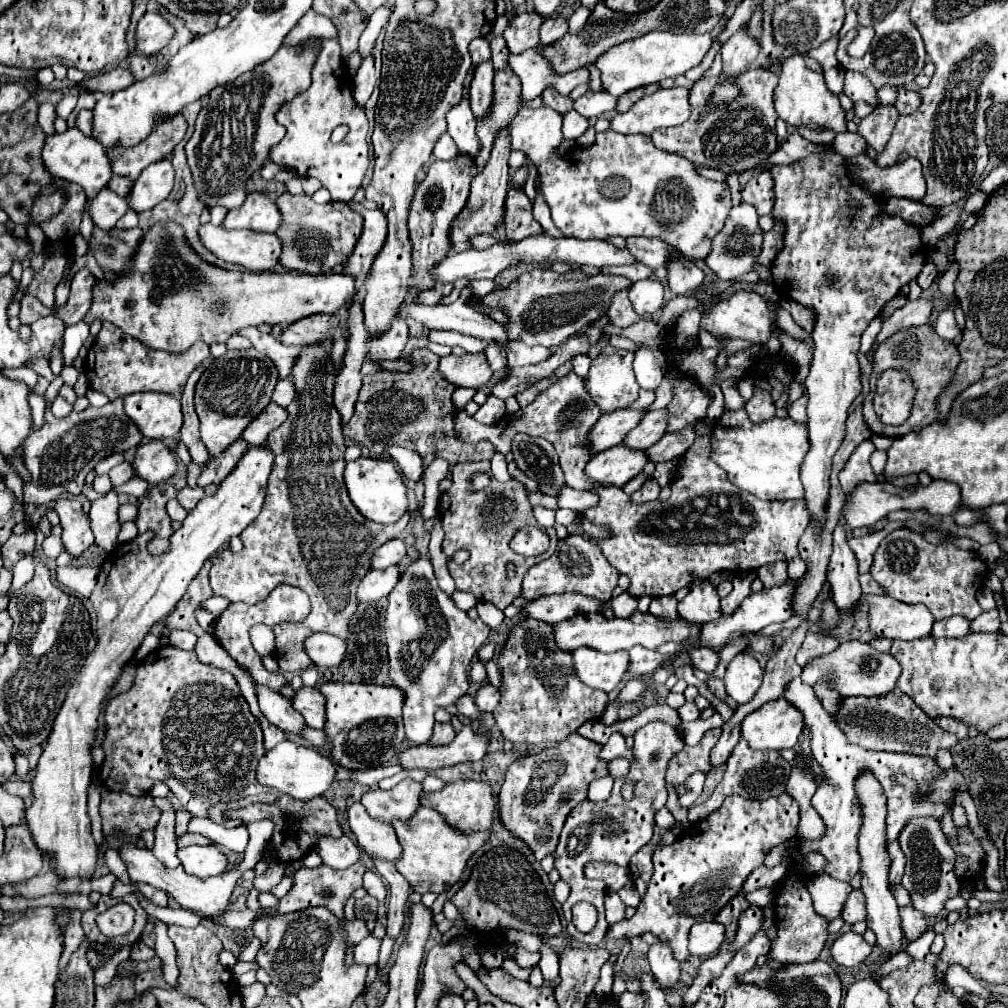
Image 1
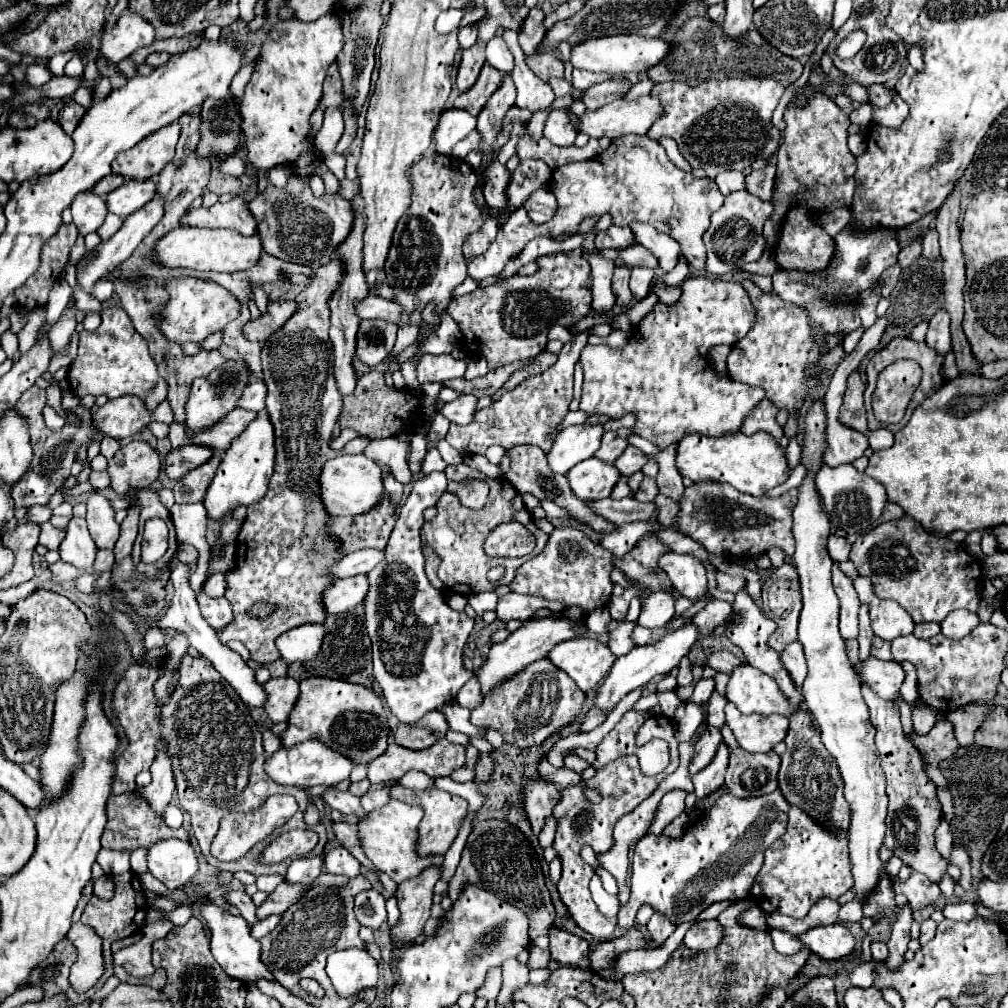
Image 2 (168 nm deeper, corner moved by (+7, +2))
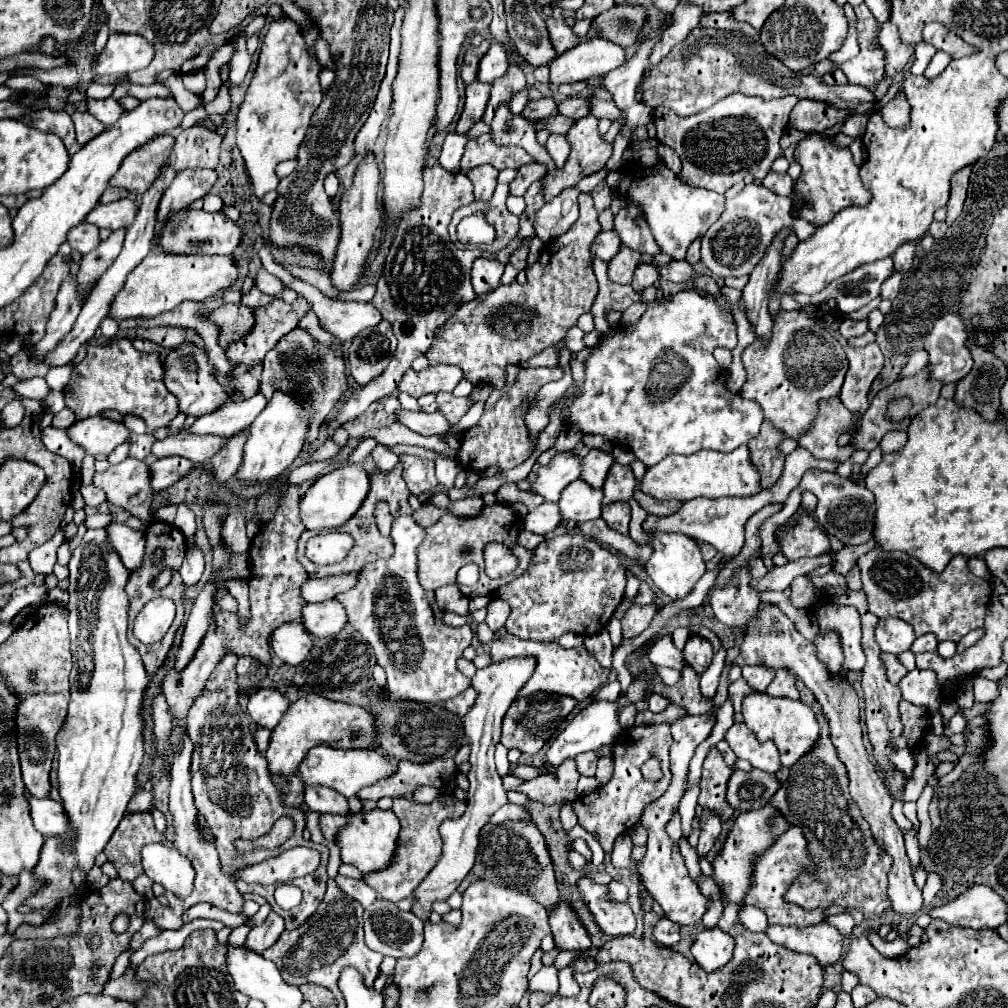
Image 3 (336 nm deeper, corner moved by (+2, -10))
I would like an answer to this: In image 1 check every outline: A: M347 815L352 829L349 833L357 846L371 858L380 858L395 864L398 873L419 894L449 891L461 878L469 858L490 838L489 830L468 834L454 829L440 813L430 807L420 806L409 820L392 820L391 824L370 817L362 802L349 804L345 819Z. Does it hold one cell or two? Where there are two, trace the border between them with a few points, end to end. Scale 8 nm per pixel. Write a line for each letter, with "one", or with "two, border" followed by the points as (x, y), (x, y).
A: two, border (391, 824), (401, 849), (395, 863)

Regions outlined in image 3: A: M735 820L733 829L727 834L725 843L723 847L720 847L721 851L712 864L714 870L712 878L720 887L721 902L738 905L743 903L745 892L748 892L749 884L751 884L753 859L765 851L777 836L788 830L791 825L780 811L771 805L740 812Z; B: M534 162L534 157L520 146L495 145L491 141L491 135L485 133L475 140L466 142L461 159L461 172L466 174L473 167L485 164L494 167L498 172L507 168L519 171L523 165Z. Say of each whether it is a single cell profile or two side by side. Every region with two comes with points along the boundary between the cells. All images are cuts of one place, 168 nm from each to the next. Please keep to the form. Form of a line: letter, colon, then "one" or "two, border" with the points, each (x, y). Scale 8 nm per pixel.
A: one
B: one

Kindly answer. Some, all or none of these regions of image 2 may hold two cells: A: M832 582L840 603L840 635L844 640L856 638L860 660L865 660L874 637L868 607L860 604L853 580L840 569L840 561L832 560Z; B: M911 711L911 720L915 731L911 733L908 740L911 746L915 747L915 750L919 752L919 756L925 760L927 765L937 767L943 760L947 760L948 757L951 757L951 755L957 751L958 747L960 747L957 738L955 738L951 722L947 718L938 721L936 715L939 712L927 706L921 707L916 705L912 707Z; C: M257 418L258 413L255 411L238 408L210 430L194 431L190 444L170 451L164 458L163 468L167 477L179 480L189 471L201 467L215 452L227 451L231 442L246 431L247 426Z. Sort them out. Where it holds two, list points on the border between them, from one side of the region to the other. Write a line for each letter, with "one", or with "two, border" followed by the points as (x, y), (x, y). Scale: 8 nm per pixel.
A: two, border (860, 604), (857, 612), (856, 637)
B: two, border (937, 720), (925, 733), (919, 734), (915, 731)
C: two, border (190, 443), (205, 444), (211, 446), (216, 451)

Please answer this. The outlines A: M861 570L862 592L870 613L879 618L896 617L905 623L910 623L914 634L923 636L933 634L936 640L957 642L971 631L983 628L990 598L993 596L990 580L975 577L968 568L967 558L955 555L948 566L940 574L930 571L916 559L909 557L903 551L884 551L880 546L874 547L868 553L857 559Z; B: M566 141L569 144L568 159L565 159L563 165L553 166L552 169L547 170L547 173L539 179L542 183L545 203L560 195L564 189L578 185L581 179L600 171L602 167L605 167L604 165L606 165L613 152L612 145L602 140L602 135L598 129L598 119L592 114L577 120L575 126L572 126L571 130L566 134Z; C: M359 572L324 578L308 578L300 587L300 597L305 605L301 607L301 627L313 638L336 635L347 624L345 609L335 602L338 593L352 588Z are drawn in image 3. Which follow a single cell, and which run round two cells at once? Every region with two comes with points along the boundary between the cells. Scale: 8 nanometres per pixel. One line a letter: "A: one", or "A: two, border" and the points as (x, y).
A: one
B: one
C: two, border (332, 598), (318, 602), (305, 604)

